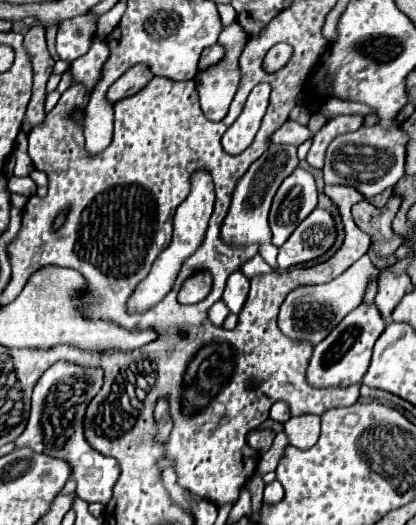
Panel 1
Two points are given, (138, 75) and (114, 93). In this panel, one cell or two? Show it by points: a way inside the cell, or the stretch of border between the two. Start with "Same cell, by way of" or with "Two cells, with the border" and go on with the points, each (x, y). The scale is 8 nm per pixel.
Same cell, by way of (125, 81)

